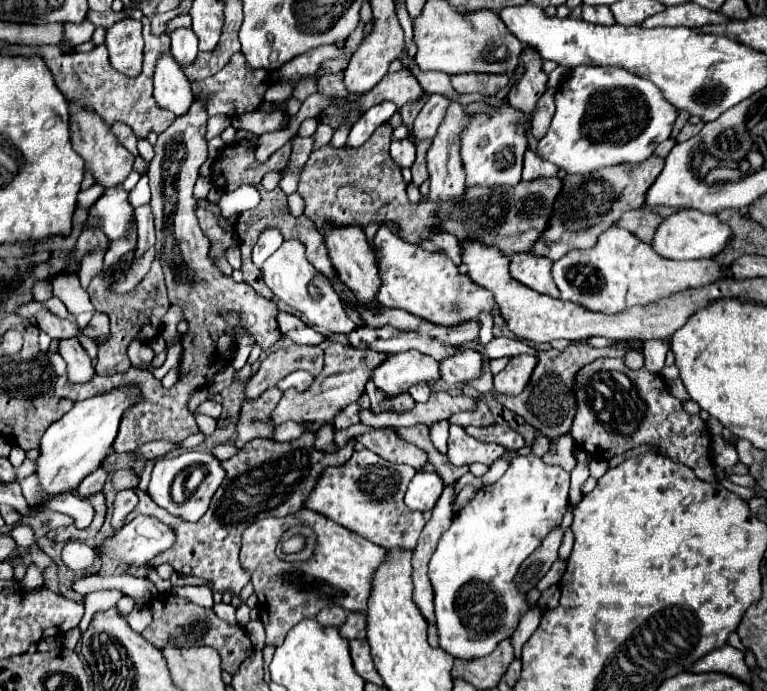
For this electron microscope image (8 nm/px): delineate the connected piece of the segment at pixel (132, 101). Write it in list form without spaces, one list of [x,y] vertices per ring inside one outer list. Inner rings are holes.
[[[38,45],[34,53],[26,51],[24,55],[26,57],[40,55],[44,59],[44,63],[48,65],[48,69],[56,79],[56,85],[60,87],[60,91],[66,95],[68,101],[74,95],[76,99],[72,99],[72,103],[80,103],[86,111],[96,111],[108,125],[112,125],[114,121],[130,125],[136,131],[136,137],[146,137],[150,129],[162,133],[176,118],[172,112],[156,107],[152,95],[152,69],[154,69],[152,61],[150,65],[146,63],[140,75],[130,78],[118,73],[110,65],[106,45],[98,45],[88,53],[74,53],[74,51],[62,53],[56,45]]]

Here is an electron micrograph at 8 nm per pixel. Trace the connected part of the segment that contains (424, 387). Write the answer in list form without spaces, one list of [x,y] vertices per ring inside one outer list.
[[[416,383],[408,389],[408,393],[414,397],[416,403],[424,403],[428,401],[428,395],[430,395],[430,385],[428,383]]]

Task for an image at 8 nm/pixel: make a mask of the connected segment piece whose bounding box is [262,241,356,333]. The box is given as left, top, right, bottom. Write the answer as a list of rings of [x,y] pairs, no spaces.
[[[284,241],[276,253],[272,253],[264,265],[262,265],[262,277],[266,285],[272,289],[272,293],[288,303],[290,307],[298,309],[300,313],[306,315],[308,323],[324,333],[349,333],[356,325],[346,315],[344,305],[340,303],[340,297],[332,289],[330,281],[326,275],[316,271],[306,255],[304,255],[304,245],[300,241]]]

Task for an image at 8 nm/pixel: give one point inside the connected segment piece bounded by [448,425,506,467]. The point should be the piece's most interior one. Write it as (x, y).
(462, 449)

